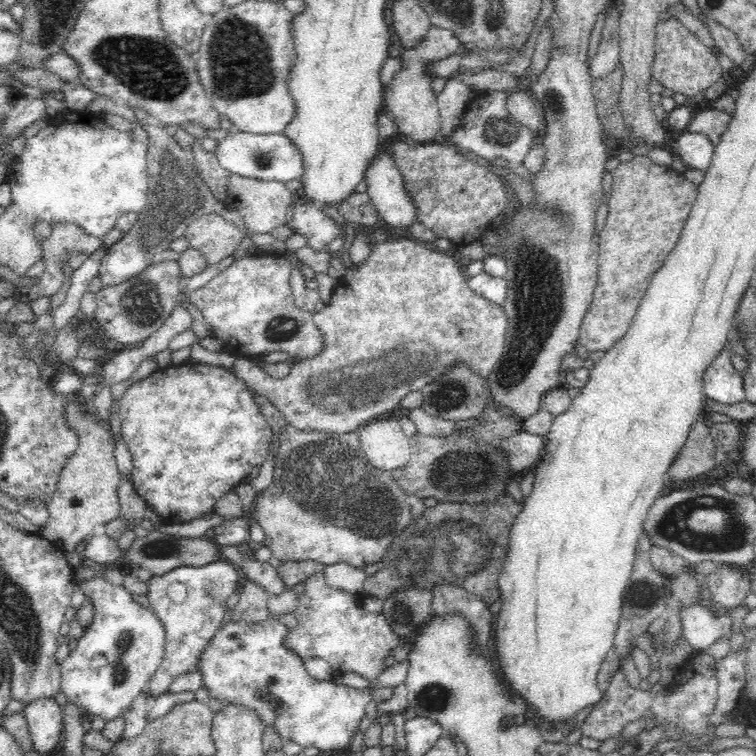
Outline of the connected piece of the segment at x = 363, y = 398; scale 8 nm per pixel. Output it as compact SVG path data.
M400 238L374 244L368 260L364 260L360 264L354 264L354 268L348 268L346 276L337 280L331 301L320 311L313 314L314 324L321 330L324 339L323 349L318 355L294 363L291 362L291 371L283 379L276 379L268 375L258 365L251 362L248 357L236 357L236 364L231 370L238 378L244 380L259 398L270 401L282 417L288 421L288 425L294 427L294 429L307 430L308 432L314 432L315 430L316 432L327 432L328 434L358 430L363 424L374 421L376 416L394 410L406 394L414 390L421 391L430 381L433 381L458 361L468 363L468 367L474 373L486 379L503 356L505 334L509 322L502 306L498 306L470 290L467 284L466 269L466 260L460 258L459 255L449 256L444 251L436 250L425 241Z

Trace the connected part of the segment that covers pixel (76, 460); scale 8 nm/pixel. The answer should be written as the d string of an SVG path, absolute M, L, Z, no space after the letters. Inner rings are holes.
M72 395L65 406L66 424L78 433L78 446L65 460L55 489L45 502L48 520L38 531L49 541L62 540L62 548L72 556L76 545L93 536L98 524L107 524L119 516L120 503L117 495L120 471L114 458L114 443L106 428L98 424L93 412L79 410L80 399Z

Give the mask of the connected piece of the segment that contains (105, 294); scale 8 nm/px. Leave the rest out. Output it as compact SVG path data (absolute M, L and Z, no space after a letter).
M163 260L158 264L150 264L137 276L122 284L105 286L96 296L96 310L93 317L104 334L120 342L130 345L144 342L166 322L172 309L177 306L179 293L182 292L181 273L177 261Z

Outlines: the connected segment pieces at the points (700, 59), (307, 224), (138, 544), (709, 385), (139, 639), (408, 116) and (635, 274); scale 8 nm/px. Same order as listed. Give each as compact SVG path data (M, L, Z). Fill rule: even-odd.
M670 16L669 19L658 22L655 29L653 78L673 94L684 94L687 98L696 96L726 75L715 53L712 53L680 21Z
M315 203L291 207L285 225L294 233L305 236L307 246L316 252L328 252L328 242L343 236L342 226Z
M152 530L148 531L145 537L136 537L136 540L133 540L130 550L124 551L124 562L132 564L132 568L146 568L152 576L160 576L160 574L166 574L180 566L201 567L206 563L223 560L219 551L220 546L212 538L206 536L199 538L173 537Z
M722 348L704 373L704 396L720 404L736 404L745 399L743 376L730 362L732 354Z
M102 577L78 582L82 594L93 604L92 623L84 630L74 651L61 665L61 691L71 704L82 707L87 715L96 715L105 721L118 718L128 708L154 677L165 656L165 629L151 608L136 602L122 585L112 585Z
M432 25L423 39L412 48L404 49L399 56L402 61L401 69L394 75L394 78L383 88L384 108L390 113L398 133L406 142L415 144L426 144L435 142L440 130L440 111L436 100L437 94L432 91L432 79L434 73L430 66L438 60L444 60L460 48L460 39L451 30L443 29Z
M635 156L630 162L620 163L611 174L613 186L607 204L608 218L598 240L598 284L579 330L579 344L589 353L610 350L628 332L628 326L642 296L648 291L654 272L661 270L666 256L676 246L698 194L698 186L694 182L670 167L658 166L648 156Z

